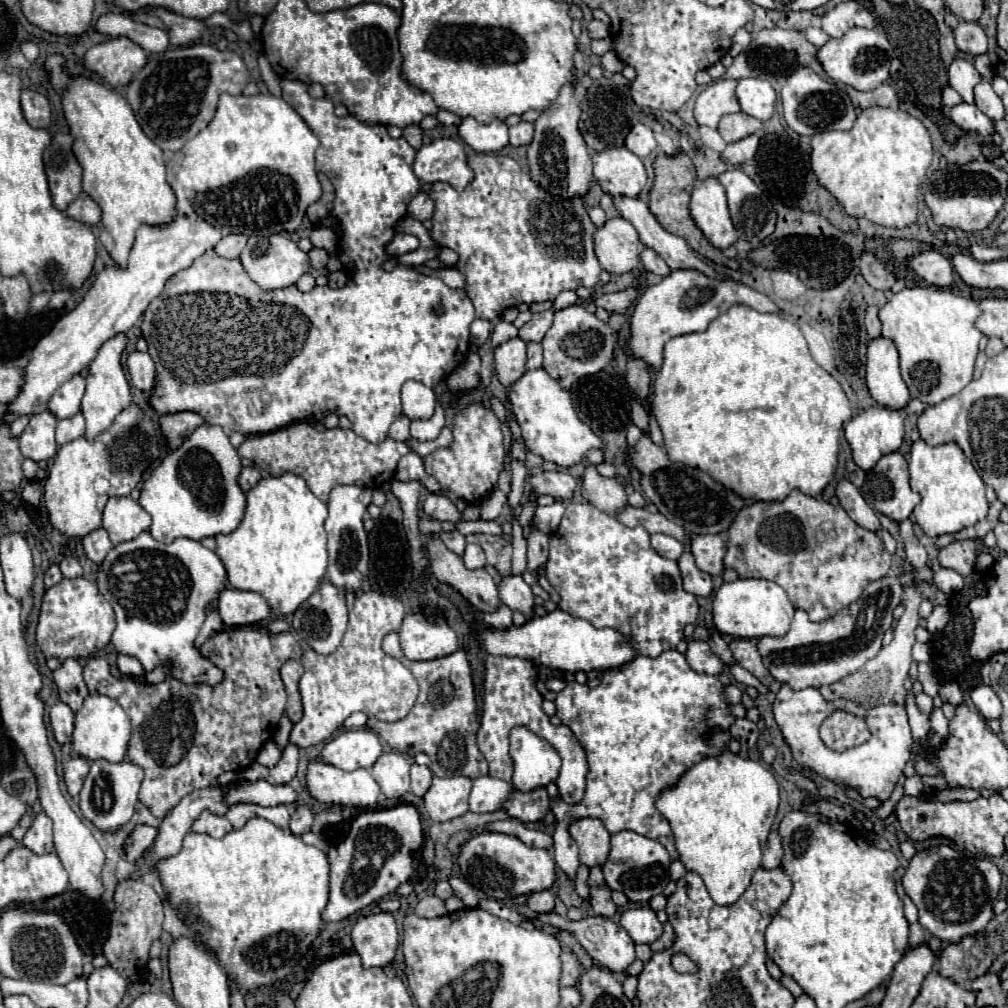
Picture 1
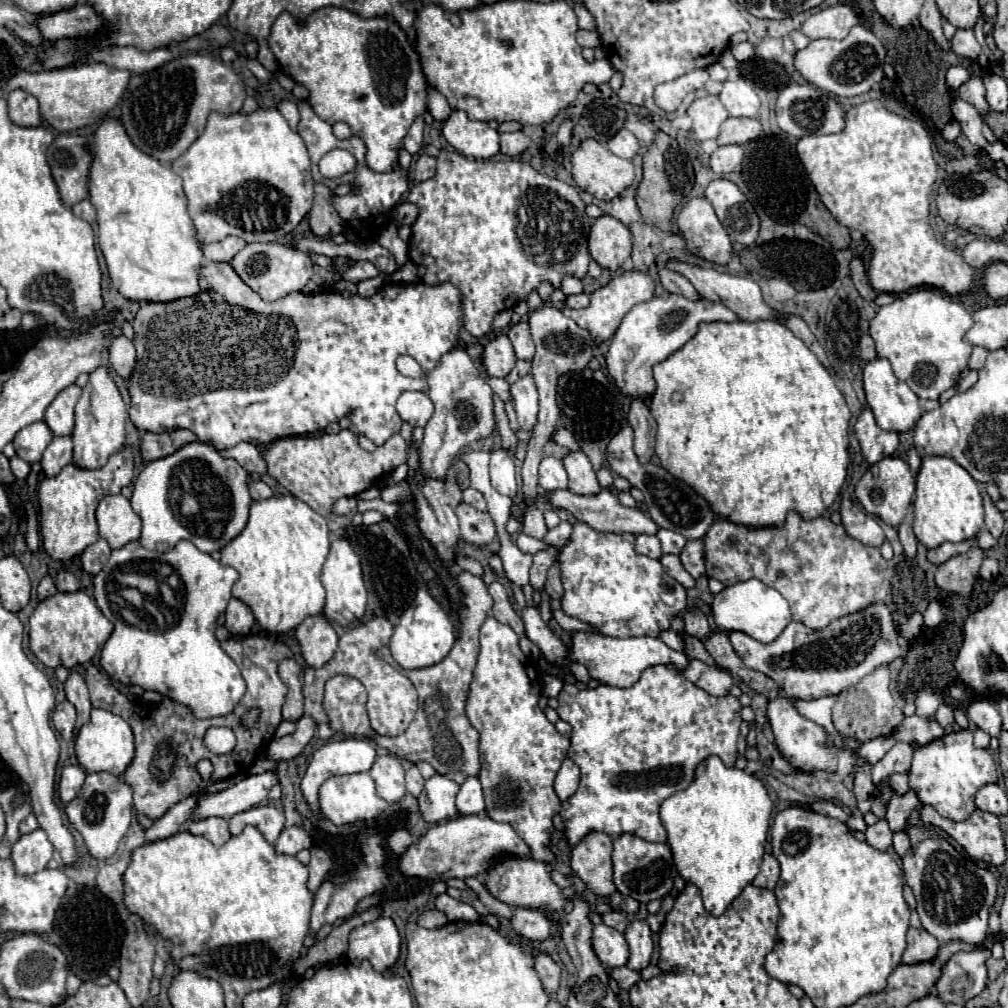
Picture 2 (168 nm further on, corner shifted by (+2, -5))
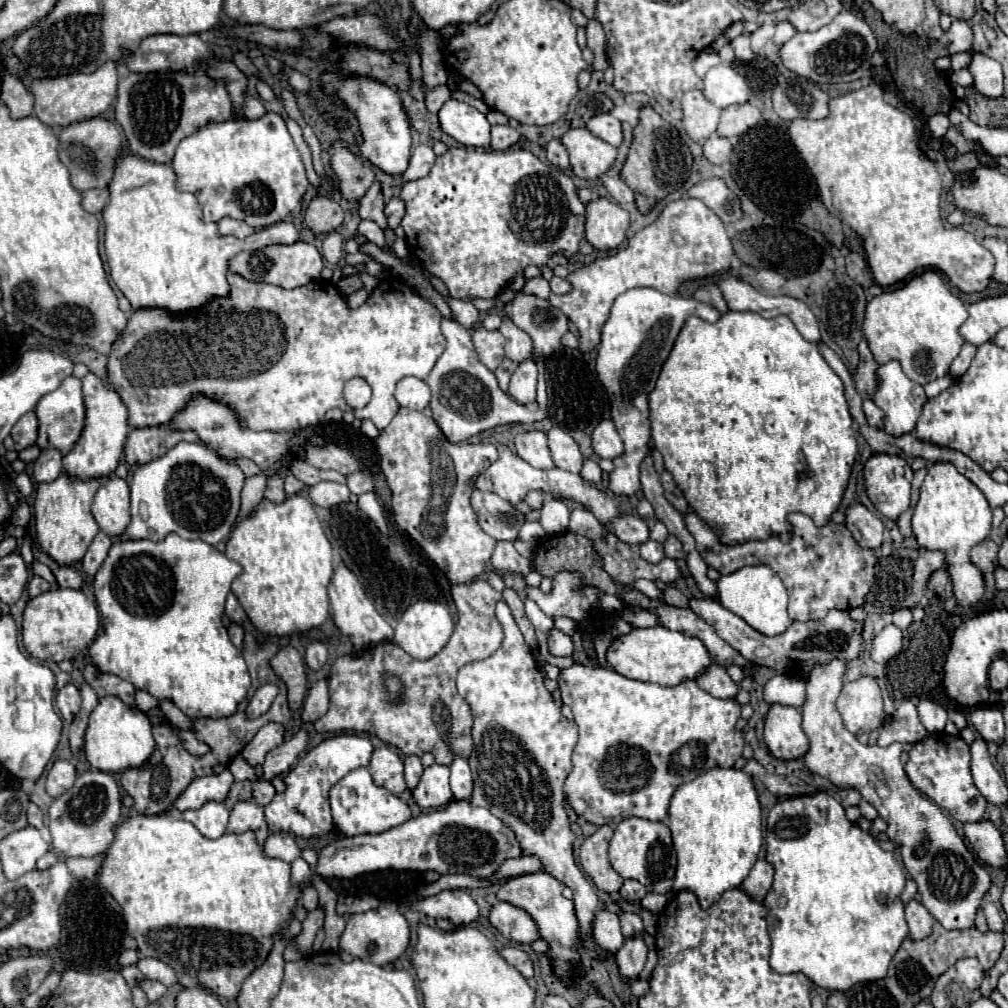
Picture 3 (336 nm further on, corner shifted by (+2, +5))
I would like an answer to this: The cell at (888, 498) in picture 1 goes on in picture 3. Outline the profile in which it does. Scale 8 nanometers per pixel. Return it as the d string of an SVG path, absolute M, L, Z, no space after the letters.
M873 454L865 464L865 488L873 506L891 520L897 520L911 502L913 470L901 456Z

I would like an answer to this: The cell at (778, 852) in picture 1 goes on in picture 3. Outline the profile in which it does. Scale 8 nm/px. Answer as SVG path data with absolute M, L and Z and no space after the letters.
M757 860L749 876L743 880L741 890L757 902L763 902L773 884L773 866L767 860Z

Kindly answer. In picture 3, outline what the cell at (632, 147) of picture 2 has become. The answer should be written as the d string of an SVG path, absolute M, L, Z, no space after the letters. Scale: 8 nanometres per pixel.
M597 114L593 118L589 118L587 126L585 126L593 136L605 140L607 144L611 146L619 146L621 140L623 140L623 134L621 134L621 122L611 116L611 114Z

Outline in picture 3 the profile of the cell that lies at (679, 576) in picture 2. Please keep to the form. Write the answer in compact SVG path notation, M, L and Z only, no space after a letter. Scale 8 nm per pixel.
M649 540L649 542L643 542L639 544L639 550L641 550L641 556L651 562L651 564L657 564L665 558L663 554L663 544L661 542L655 542L655 540Z

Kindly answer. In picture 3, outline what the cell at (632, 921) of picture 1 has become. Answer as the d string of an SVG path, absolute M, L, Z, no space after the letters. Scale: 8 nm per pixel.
M629 938L625 940L623 948L615 954L617 968L619 968L619 978L629 984L639 978L645 960L647 960L647 946L643 938Z

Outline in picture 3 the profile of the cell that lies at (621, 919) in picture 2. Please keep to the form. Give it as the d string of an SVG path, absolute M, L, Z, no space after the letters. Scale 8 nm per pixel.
M623 912L621 916L621 932L625 938L633 938L637 934L643 934L643 922L637 914L629 914L629 912Z

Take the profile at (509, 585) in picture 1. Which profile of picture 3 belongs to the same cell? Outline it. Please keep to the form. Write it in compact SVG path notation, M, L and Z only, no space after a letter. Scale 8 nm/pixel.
M553 630L549 636L549 652L553 656L571 656L573 654L571 638L559 630Z

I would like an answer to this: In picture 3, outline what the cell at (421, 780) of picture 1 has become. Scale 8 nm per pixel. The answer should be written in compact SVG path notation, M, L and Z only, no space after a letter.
M407 756L405 758L405 782L407 782L409 790L413 790L417 786L421 774L423 774L421 758L419 756Z

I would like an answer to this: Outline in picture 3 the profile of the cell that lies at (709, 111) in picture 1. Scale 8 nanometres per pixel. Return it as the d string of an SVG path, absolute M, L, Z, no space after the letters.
M689 90L683 94L683 128L695 142L703 142L715 134L721 110L705 100L701 90Z

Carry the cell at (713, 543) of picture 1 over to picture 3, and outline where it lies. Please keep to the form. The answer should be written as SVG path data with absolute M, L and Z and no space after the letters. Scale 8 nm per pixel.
M669 536L669 538L663 542L663 548L665 548L665 556L669 556L669 558L675 558L675 560L685 558L683 546L681 546L681 542L679 542L675 536Z

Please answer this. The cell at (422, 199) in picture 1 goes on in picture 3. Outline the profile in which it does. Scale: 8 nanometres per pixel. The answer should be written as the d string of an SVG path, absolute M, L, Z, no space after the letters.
M391 198L385 206L385 216L387 216L387 222L389 222L391 230L395 230L401 224L403 214L405 214L405 204L399 198Z

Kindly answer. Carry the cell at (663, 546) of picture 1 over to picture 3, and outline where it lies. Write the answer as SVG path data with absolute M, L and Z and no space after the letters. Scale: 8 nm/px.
M621 514L621 518L613 518L613 522L609 522L607 526L625 544L643 544L645 540L649 540L649 526L639 516Z

